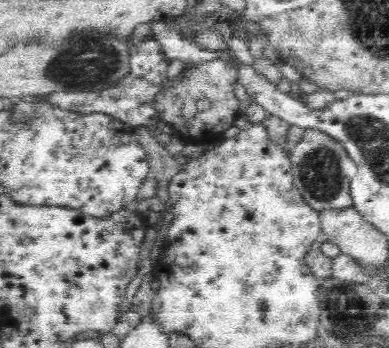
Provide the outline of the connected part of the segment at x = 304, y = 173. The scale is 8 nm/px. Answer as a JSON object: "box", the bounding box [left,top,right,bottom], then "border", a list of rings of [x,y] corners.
{"box":[289,127,357,208],"border":[[[304,127],[298,142],[289,143],[291,171],[296,188],[302,193],[312,208],[343,207],[352,205],[350,181],[357,173],[357,164],[346,152],[346,147],[338,139],[320,129]]]}

